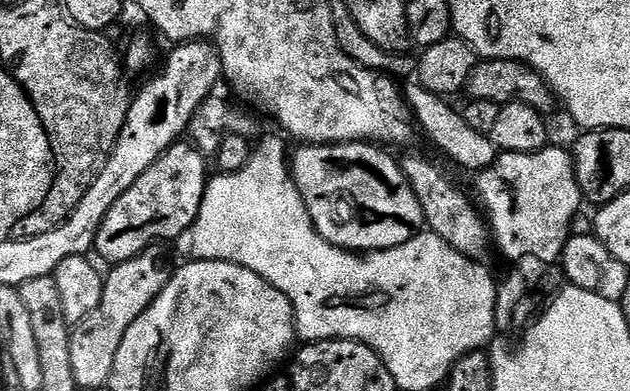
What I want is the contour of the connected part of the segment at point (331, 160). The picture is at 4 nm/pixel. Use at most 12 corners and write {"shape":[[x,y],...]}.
{"shape":[[298,147],[316,231],[351,251],[408,243],[426,220],[393,152]]}

